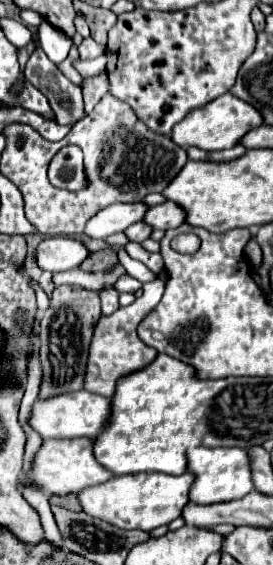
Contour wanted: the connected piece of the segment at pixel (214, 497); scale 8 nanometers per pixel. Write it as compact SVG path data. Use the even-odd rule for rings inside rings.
M195 447L187 451L187 471L193 473L193 483L189 489L189 501L199 505L209 503L221 503L221 501L233 501L241 499L253 489L251 481L251 469L249 469L249 455L245 449L237 447Z

